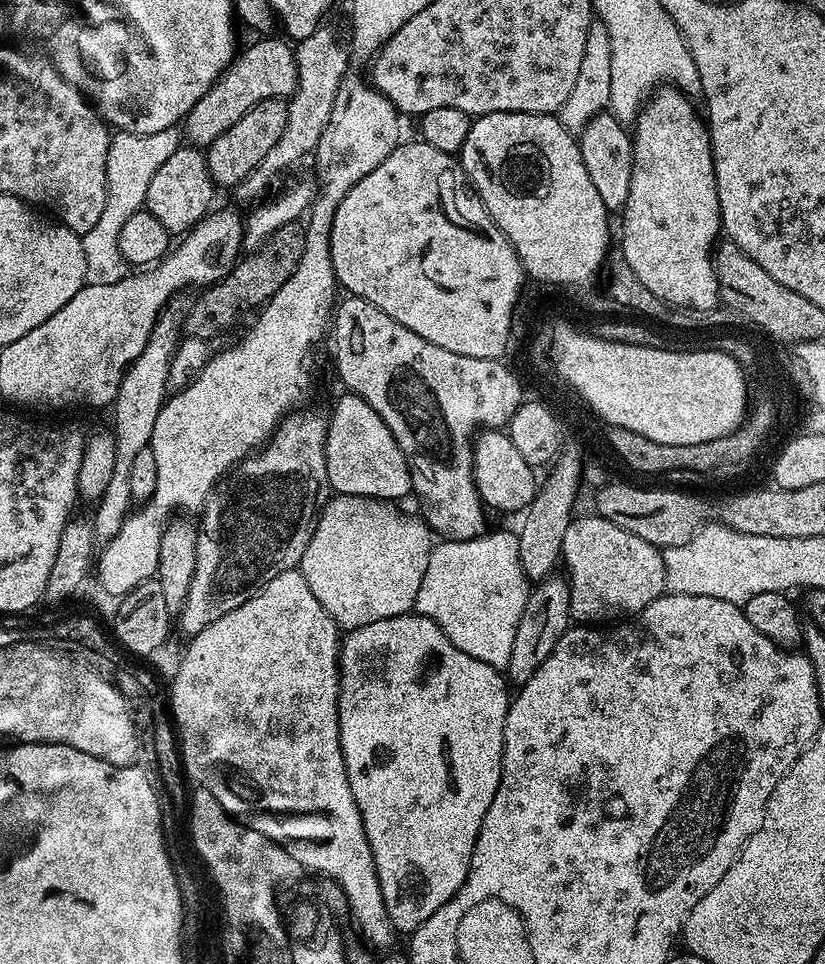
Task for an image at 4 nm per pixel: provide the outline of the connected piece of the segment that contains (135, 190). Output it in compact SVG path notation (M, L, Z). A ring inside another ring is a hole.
M179 127L158 130L158 134L134 134L117 131L112 136L112 149L108 152L106 168L106 206L102 218L94 225L94 230L83 233L82 250L86 254L86 281L94 286L110 286L110 282L122 282L130 275L130 265L120 253L122 226L134 218L134 214L145 207L146 192L154 174L182 147L182 132Z

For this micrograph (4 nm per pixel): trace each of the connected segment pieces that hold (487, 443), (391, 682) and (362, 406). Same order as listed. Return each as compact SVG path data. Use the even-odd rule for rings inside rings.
M481 431L473 445L472 465L480 500L489 509L497 508L500 512L520 514L535 498L538 487L537 473L532 465L526 462L526 458L518 454L514 442L510 442L507 431Z
M419 614L382 618L382 622L370 622L361 628L351 629L341 639L338 714L342 756L346 762L346 774L350 778L350 790L354 793L354 802L358 802L362 826L374 854L382 898L386 902L392 924L401 933L415 932L422 926L422 922L426 922L426 918L430 918L430 914L450 902L450 898L454 898L456 891L466 882L482 818L486 818L486 810L490 810L490 802L494 802L494 794L500 785L504 757L504 723L510 703L510 691L508 692L507 687L509 685L505 677L497 668L486 666L486 662L478 662L478 658L470 658L470 654L458 650L458 646L454 646L454 642L446 638L444 631L433 620Z
M355 394L344 395L348 396L338 397L332 408L332 416L328 420L328 437L324 443L328 488L341 496L365 496L371 500L400 502L404 495L412 492L412 475L390 426L382 422L378 410L374 410L370 402Z

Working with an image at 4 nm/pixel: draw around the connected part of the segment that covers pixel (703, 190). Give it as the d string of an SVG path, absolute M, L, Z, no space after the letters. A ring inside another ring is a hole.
M660 86L644 101L636 116L631 133L630 194L622 209L624 221L620 224L618 252L630 264L643 286L665 303L706 311L721 303L713 253L722 225L708 126L701 117L700 120L696 117L696 108L688 100L691 100L689 93L673 86Z

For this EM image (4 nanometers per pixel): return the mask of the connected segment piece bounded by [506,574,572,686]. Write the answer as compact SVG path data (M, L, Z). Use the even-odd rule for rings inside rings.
M551 574L545 577L529 591L522 618L518 622L518 634L514 634L514 646L510 649L510 662L506 669L507 679L513 685L519 686L534 678L538 666L542 666L542 662L550 658L550 650L554 650L560 635L570 626L572 611L568 581L563 575L558 575Z

